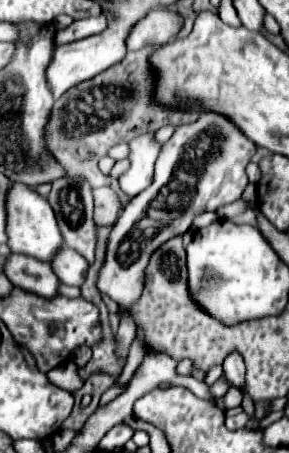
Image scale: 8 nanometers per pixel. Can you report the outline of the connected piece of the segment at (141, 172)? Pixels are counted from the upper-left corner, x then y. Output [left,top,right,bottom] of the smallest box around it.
[120,134,160,196]

